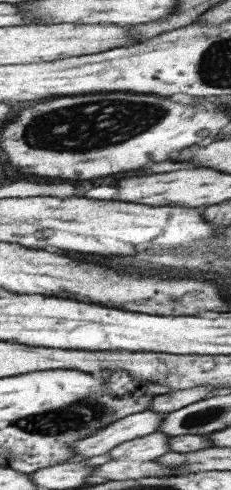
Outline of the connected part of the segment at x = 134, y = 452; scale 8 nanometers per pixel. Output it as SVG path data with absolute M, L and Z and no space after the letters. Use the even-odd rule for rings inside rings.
M158 431L134 440L128 440L128 442L120 444L120 446L112 448L108 454L110 454L112 461L125 458L155 460L160 459L170 451L170 435Z

